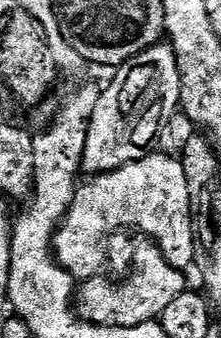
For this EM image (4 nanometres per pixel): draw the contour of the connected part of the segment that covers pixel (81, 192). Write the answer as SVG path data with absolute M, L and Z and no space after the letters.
M147 154L136 163L126 164L114 172L99 173L92 181L83 181L76 189L73 202L66 217L58 227L53 238L55 261L69 271L75 281L82 282L82 204L94 204L94 188L104 188L104 204L122 204L122 216L128 216L130 222L136 212L146 214L147 221L154 226L159 250L172 267L186 270L194 263L194 227L190 221L190 203L188 202L188 178L184 178L184 166L181 159L170 156Z

